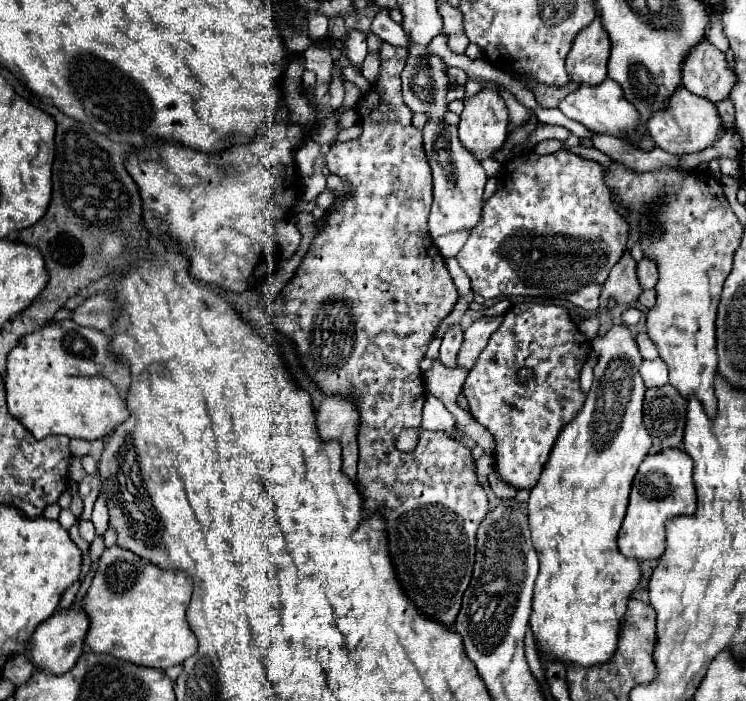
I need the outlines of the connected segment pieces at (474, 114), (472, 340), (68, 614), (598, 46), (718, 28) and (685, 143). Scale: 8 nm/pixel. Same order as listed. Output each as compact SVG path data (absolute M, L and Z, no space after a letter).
M482 88L476 96L464 98L464 112L460 114L460 124L458 124L458 134L462 144L478 158L494 158L494 152L502 148L506 142L506 128L508 128L508 110L494 88Z
M482 316L476 322L472 322L472 326L464 332L464 344L460 348L458 366L466 370L472 368L472 362L476 362L476 356L482 352L488 338L498 330L502 318L504 316Z
M66 608L66 610L56 610L48 620L44 620L36 632L32 634L30 638L30 644L26 648L26 656L34 662L34 666L42 668L42 670L48 670L52 674L64 674L68 672L76 660L80 658L82 654L82 648L84 648L84 638L86 638L86 632L90 628L90 620L88 620L88 614L82 610L82 608Z
M600 16L584 26L576 36L566 60L570 80L582 84L600 84L606 78L606 62L610 56L610 38L602 28Z
M714 10L714 12L710 14L710 22L708 22L708 26L706 26L706 40L708 40L710 44L714 44L718 50L726 52L730 46L728 46L726 34L724 34L724 30L722 30L720 14L722 14L720 10Z
M678 88L676 94L670 98L668 108L652 116L652 120L648 122L648 132L662 150L682 156L682 154L702 152L704 148L712 146L720 126L722 126L722 120L720 120L716 104L700 96L692 96L692 92L688 92L686 88Z

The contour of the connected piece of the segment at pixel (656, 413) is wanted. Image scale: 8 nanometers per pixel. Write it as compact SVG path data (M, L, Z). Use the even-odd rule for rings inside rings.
M664 384L656 388L646 388L642 414L644 426L652 438L652 454L666 448L682 448L686 400L674 386Z

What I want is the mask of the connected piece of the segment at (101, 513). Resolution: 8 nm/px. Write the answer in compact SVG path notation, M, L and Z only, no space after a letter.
M100 492L96 504L94 504L94 512L92 512L92 522L96 524L96 534L104 536L106 528L108 528L108 498L104 492Z

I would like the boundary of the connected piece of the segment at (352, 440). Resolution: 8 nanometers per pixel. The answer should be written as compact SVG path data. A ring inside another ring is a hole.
M326 396L316 412L316 430L322 442L338 440L342 446L342 470L356 482L356 462L358 462L358 412L352 400Z

